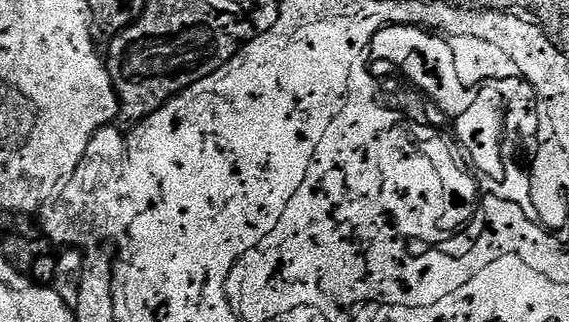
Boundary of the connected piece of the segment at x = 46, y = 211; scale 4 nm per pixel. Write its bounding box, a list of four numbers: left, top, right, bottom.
[39,124,135,250]

